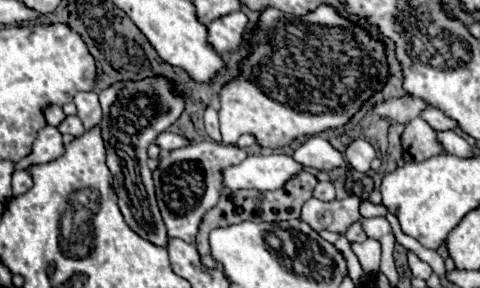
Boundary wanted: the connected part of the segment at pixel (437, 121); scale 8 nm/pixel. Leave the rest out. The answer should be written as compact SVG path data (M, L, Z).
M426 108L420 116L424 116L424 120L428 120L428 124L432 124L432 128L436 128L438 132L444 132L444 130L456 130L458 128L458 122L452 120L450 116L446 116L442 110L438 108Z

